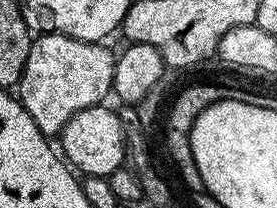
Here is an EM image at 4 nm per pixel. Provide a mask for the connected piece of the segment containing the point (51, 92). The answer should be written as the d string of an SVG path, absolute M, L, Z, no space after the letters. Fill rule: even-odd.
M45 32L42 38L32 39L27 64L23 68L23 76L19 83L19 101L21 107L29 113L31 120L46 136L60 135L61 130L75 116L75 112L83 112L83 108L102 105L105 97L110 97L113 89L113 73L115 72L115 54L108 50L108 45L100 42L84 42L75 40L66 34Z

